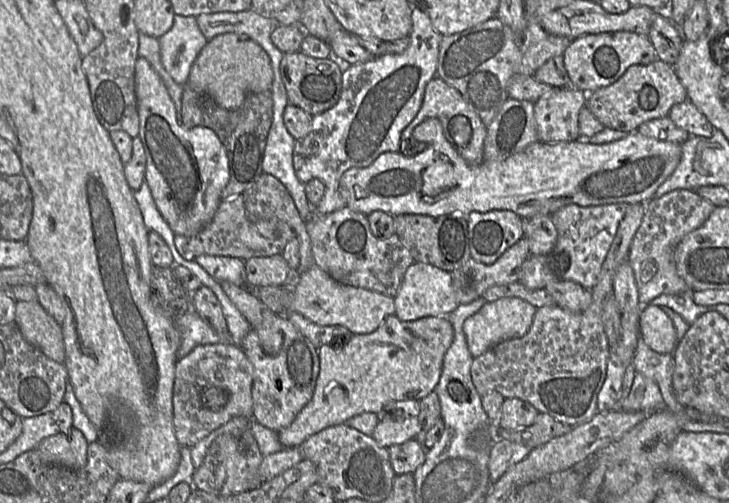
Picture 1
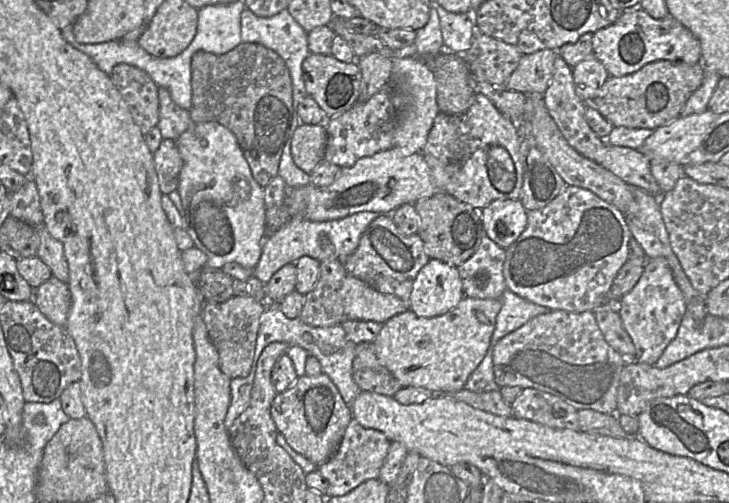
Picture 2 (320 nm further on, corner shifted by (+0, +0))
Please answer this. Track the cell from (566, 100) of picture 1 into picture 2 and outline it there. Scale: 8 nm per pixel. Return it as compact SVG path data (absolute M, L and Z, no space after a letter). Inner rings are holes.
M590 55L572 69L577 96L583 102L591 104L591 100L610 75L594 55Z

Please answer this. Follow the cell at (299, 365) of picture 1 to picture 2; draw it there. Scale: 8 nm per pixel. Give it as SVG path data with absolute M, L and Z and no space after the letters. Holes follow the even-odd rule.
M325 373L317 376L298 376L295 383L284 392L277 393L271 405L271 417L277 430L283 434L293 450L319 466L337 451L345 430L353 418L350 407L344 402L338 388Z

